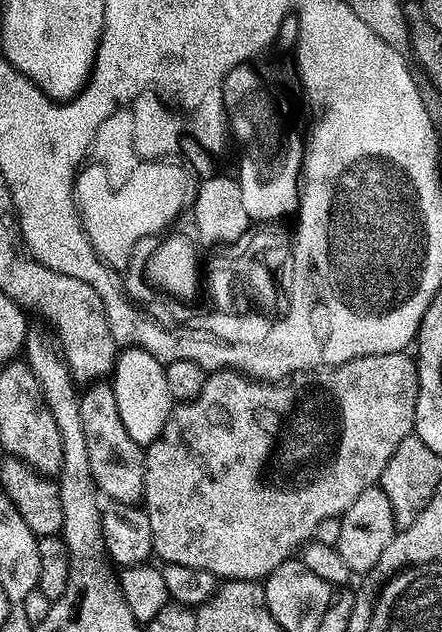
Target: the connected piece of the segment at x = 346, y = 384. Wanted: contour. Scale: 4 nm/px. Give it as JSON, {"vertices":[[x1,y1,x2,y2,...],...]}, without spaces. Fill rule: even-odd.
{"vertices":[[398,351,397,353,381,353,380,355,366,355,365,357,357,357,350,359,348,363,340,363,337,367,312,367,309,371,296,371,294,375,282,381,264,381,245,375,241,371,234,369,220,369,212,371,205,381,205,389,201,389,201,393,197,393,195,399,176,402,172,407,169,417,165,421,165,429,160,435,146,444,145,454,143,456,143,497,141,506,147,512,149,517,149,533,151,534,151,550,154,558,163,563,176,563,177,565,193,565,193,569,209,569,209,573,218,575,220,580,229,579,253,579,256,581,266,580,267,576,273,573,273,569,277,569,277,565,287,562,302,548,303,544,308,542,314,536,317,525,321,525,321,521,326,519,339,519,349,509,349,505,353,505,353,501,357,501,357,497,361,497,361,493,365,493,365,489,376,486,378,484,381,473,385,469,385,465,389,465,389,457,393,457,393,453,397,449,397,445,401,445,401,441,405,441,410,437,415,429,415,414,417,413,417,397,419,396,419,368,414,358,410,359,407,351]]}

